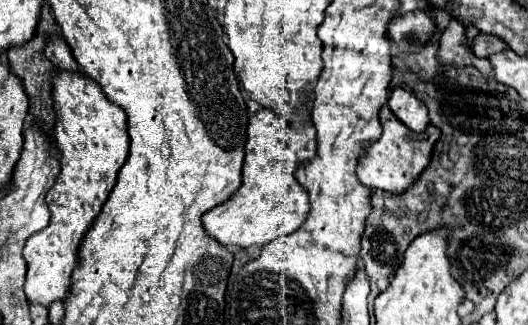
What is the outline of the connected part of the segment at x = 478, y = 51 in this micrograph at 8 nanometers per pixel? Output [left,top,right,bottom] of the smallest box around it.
[470,32,508,58]

